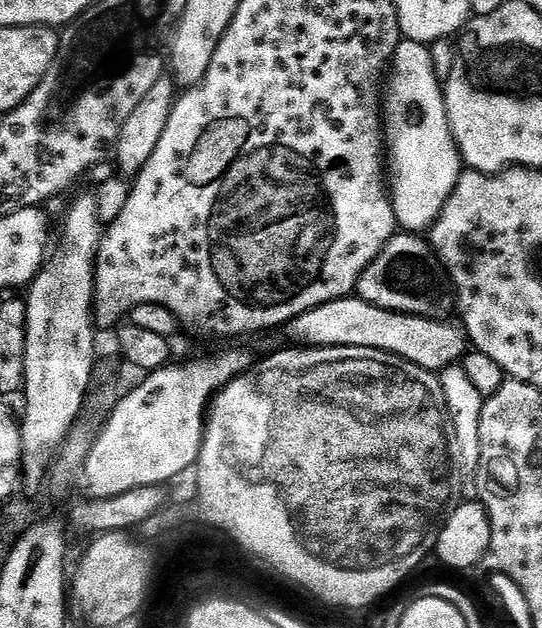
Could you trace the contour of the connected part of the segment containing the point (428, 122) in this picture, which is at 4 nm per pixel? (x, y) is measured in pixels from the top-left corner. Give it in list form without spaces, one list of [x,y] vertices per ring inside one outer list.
[[[402,39],[391,61],[391,75],[383,88],[383,140],[387,145],[393,213],[398,225],[409,234],[424,233],[437,221],[463,171],[461,151],[457,149],[453,131],[449,128],[443,84],[435,74],[435,62],[431,62],[429,49],[428,44]]]

